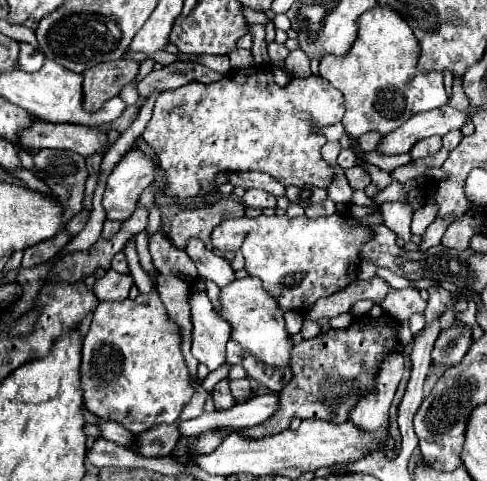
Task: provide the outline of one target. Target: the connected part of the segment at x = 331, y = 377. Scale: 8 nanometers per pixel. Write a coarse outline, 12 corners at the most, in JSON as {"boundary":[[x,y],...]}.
{"boundary":[[390,314],[360,316],[292,348],[278,410],[292,418],[346,422],[400,346]]}

